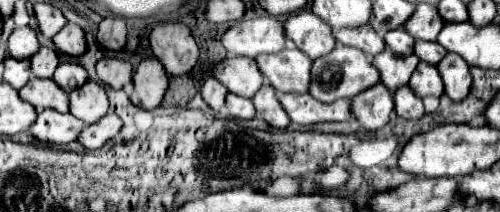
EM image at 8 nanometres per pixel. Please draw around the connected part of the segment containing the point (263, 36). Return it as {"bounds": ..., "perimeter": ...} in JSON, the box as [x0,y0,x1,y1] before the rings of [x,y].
{"bounds":[221,17,285,59],"perimeter":[[[277,17],[241,19],[221,37],[227,53],[255,59],[263,53],[277,53],[285,49],[285,27]]]}

